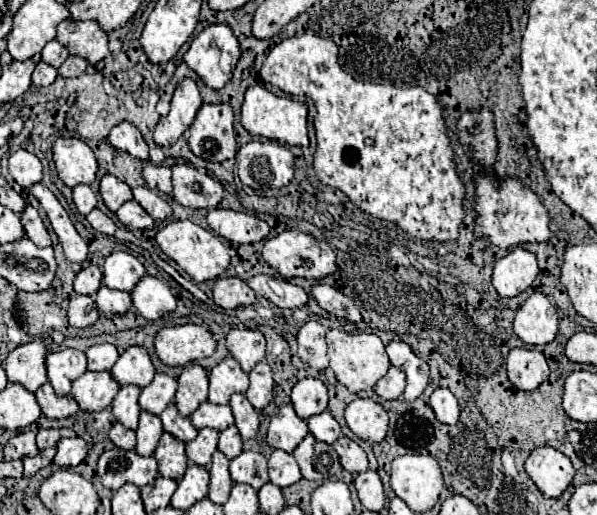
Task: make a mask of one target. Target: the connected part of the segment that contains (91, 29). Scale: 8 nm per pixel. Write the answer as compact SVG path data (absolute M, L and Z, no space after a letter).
M66 18L58 24L56 40L64 44L70 50L70 54L82 56L90 64L96 64L110 54L108 34L100 28L96 20L76 22L72 18Z

